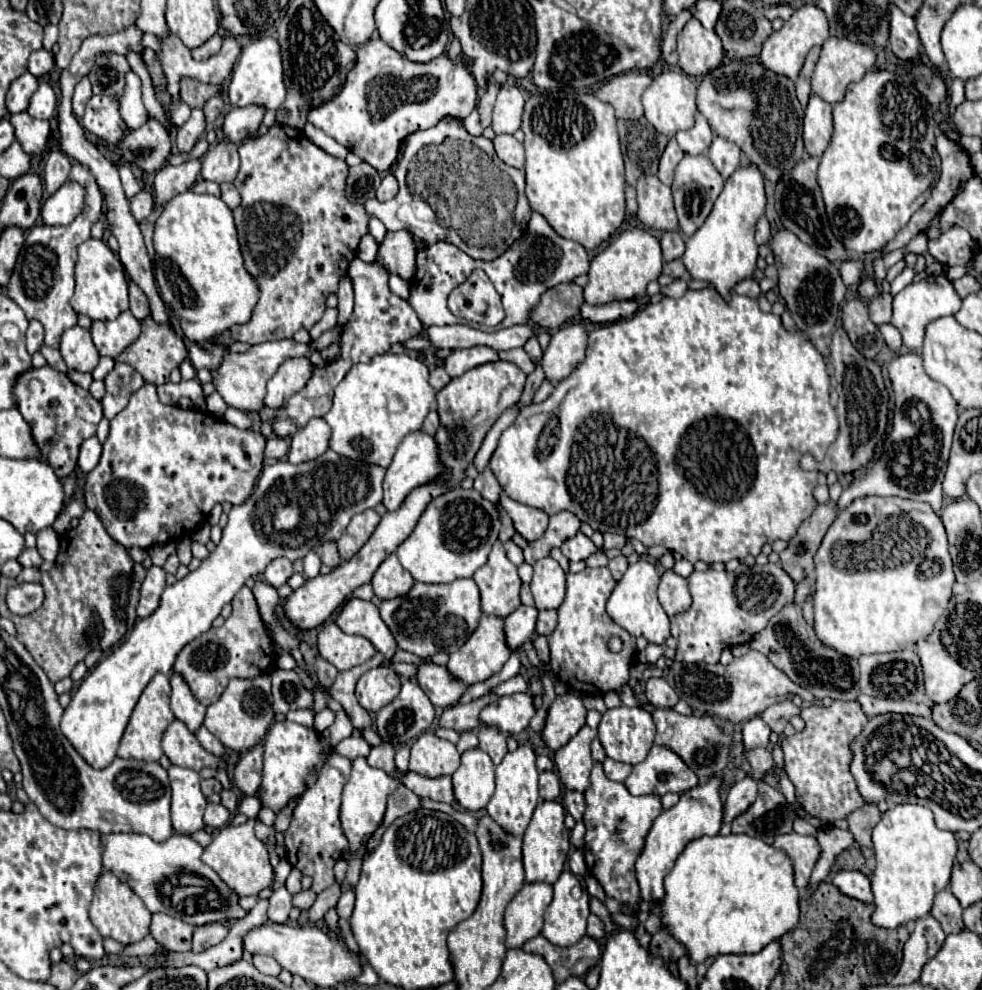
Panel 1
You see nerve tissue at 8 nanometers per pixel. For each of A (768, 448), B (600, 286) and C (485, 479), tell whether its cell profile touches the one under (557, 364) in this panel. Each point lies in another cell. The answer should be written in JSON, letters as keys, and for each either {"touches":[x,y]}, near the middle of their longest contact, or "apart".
{"A":{"touches":[581,360]},"B":"apart","C":"apart"}

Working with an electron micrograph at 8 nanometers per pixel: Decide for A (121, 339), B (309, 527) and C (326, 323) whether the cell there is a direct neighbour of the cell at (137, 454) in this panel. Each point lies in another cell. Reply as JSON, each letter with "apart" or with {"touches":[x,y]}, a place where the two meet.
{"A":"apart","B":{"touches":[254,486]},"C":"apart"}

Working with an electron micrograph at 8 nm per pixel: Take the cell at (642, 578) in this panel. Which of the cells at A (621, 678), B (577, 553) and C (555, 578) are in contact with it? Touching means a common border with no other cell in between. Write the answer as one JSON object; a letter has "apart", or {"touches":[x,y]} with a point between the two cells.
{"A":{"touches":[612,618]},"B":"apart","C":"apart"}

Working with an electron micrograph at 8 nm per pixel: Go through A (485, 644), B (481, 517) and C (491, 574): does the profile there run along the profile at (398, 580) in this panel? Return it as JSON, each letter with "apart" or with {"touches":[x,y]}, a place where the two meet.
{"A":"apart","B":{"touches":[404,567]},"C":"apart"}

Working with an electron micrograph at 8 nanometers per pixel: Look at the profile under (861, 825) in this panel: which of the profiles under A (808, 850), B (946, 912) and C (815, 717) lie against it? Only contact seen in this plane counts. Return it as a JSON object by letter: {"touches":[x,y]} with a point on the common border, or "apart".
{"A":"apart","B":"apart","C":{"touches":[856,809]}}

